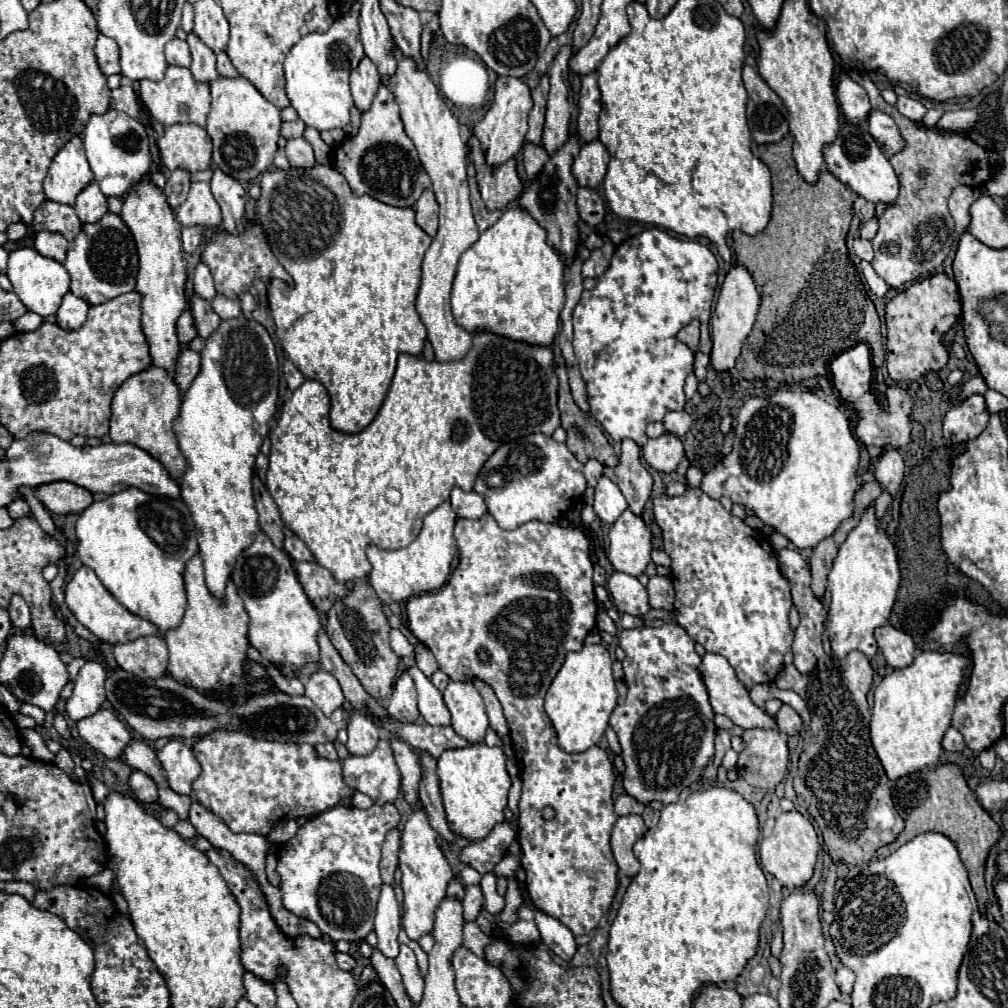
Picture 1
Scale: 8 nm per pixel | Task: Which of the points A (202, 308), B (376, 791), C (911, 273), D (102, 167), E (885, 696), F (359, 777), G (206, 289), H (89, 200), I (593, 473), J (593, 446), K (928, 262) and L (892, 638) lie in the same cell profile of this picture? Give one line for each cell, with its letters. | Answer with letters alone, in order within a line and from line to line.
A
B F
C K
D
E
G
H
I
J
L

